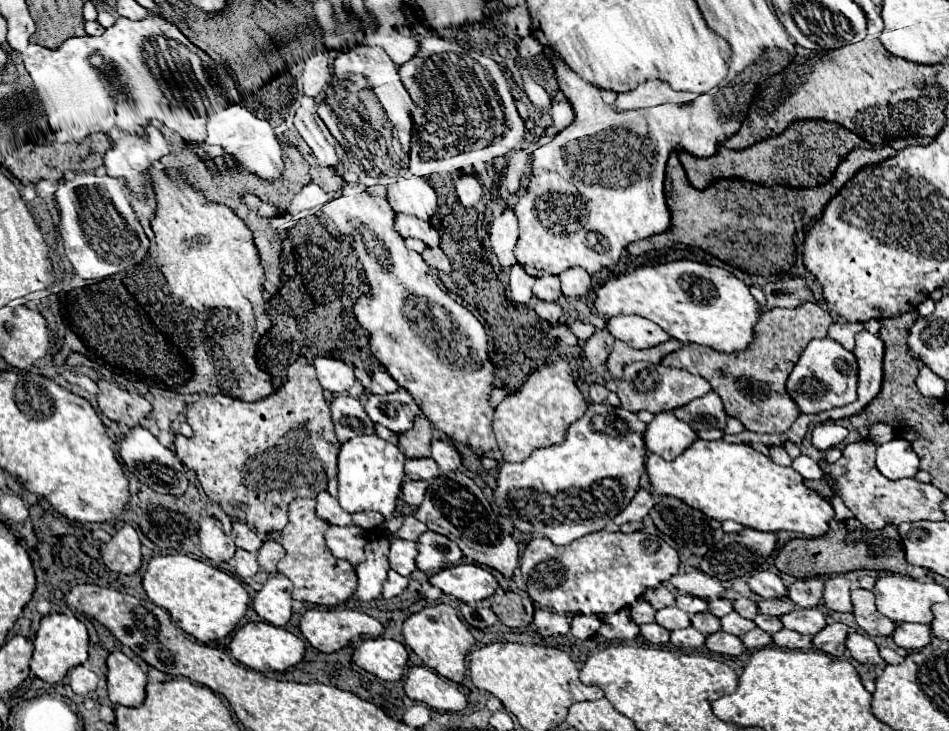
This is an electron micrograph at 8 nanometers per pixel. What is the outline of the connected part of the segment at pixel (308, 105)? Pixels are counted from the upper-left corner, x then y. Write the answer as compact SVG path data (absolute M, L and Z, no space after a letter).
M303 97L301 106L294 116L294 126L322 166L336 166L338 164L336 150L328 144L324 136L324 126L316 114L316 109L317 104L313 98Z

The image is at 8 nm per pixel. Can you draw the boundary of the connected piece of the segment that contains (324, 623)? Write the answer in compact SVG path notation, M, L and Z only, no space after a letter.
M346 607L314 608L302 616L300 632L320 652L336 652L356 636L382 636L384 626L376 618Z

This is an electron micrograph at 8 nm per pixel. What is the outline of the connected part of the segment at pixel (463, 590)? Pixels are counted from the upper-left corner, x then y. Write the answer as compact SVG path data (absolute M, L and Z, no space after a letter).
M458 564L440 570L430 576L430 584L442 588L444 594L452 594L462 602L478 602L490 598L498 588L490 570L476 564Z

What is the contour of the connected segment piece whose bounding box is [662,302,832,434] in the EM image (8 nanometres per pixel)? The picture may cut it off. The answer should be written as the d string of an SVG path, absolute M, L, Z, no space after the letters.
M802 302L798 308L770 308L770 310L764 312L764 318L760 318L758 328L756 328L756 338L754 338L754 342L750 344L750 348L746 352L724 354L724 352L716 352L716 350L706 348L706 346L686 344L680 350L666 356L662 360L662 366L684 368L684 370L690 370L690 372L700 374L702 378L706 378L710 382L712 390L716 394L720 394L722 404L724 404L724 412L728 416L738 418L748 430L768 432L768 434L782 434L790 428L790 424L800 414L800 408L796 406L796 402L786 392L788 376L790 376L794 364L798 362L802 350L806 348L806 344L814 338L824 338L830 324L832 324L832 316L822 306L818 306L814 302Z

